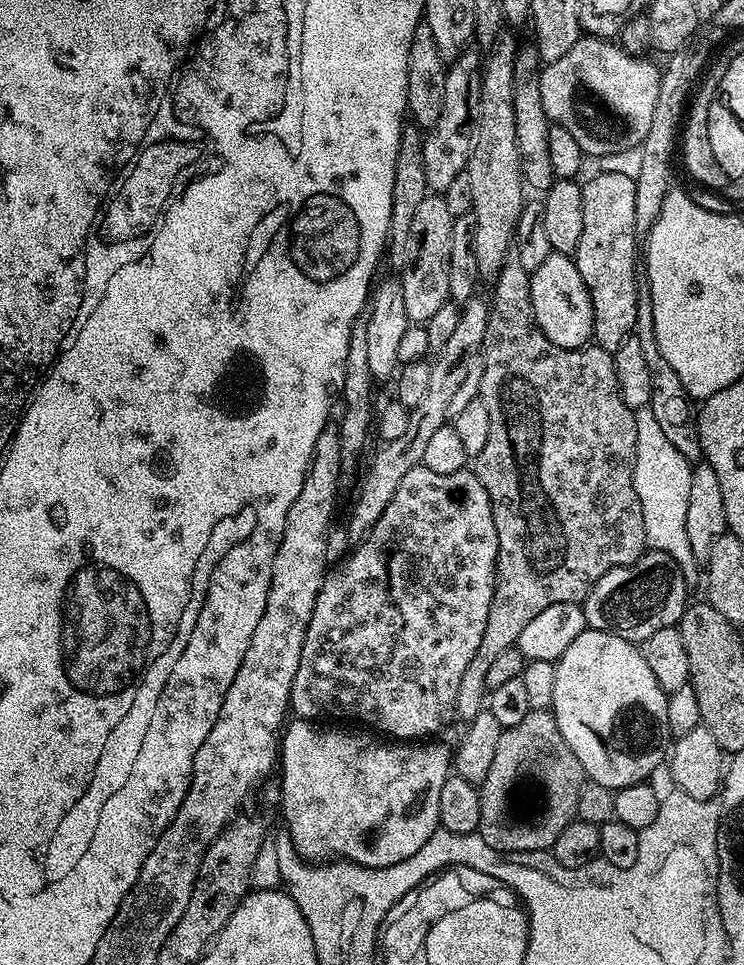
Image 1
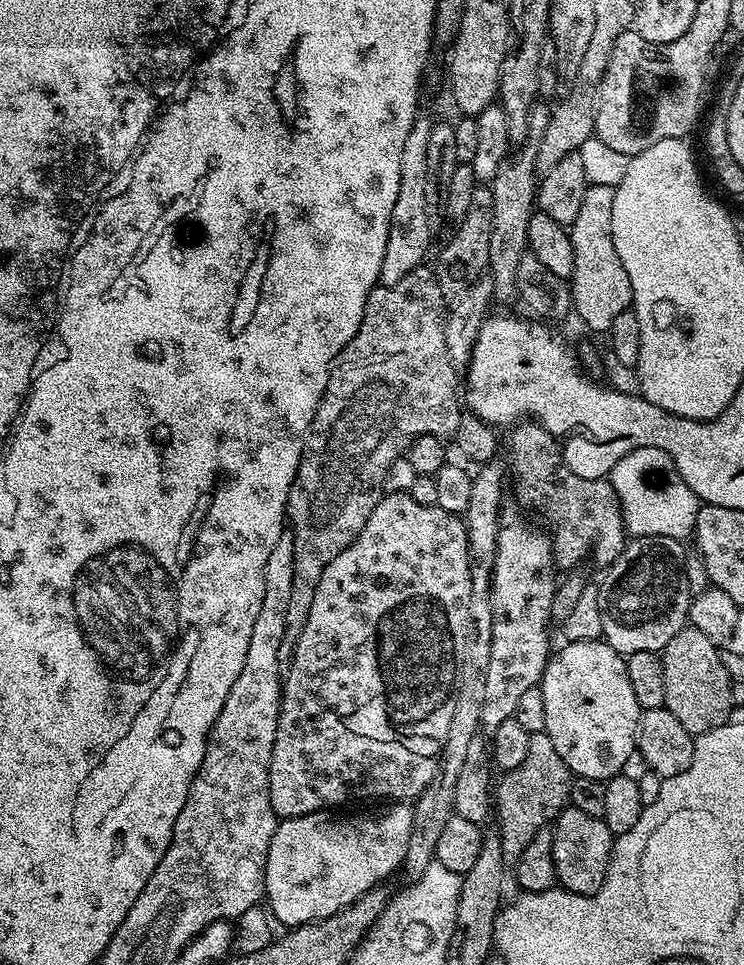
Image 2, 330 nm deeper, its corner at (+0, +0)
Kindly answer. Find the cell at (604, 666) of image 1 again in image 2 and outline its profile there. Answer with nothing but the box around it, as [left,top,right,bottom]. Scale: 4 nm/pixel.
[540,639,641,782]

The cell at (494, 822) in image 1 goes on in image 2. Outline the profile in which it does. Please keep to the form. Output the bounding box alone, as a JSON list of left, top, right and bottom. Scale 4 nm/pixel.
[494,732,573,865]

